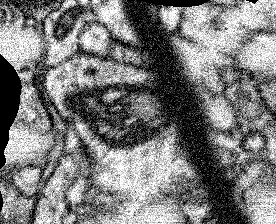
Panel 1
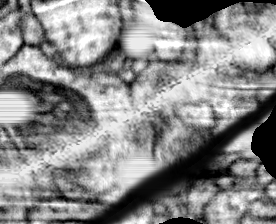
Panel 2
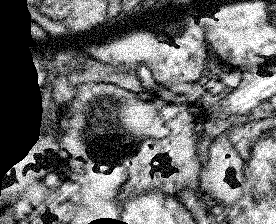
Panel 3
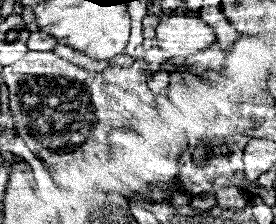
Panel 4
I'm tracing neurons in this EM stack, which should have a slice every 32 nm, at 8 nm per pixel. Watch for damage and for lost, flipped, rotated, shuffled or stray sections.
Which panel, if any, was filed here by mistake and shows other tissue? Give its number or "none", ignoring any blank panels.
none

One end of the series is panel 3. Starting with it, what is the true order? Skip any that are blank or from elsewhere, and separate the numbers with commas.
3, 2, 4, 1

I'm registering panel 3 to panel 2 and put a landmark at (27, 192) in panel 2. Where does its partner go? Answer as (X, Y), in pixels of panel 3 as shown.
(80, 21)

